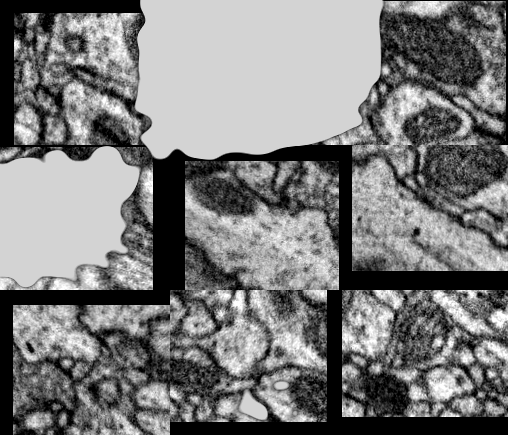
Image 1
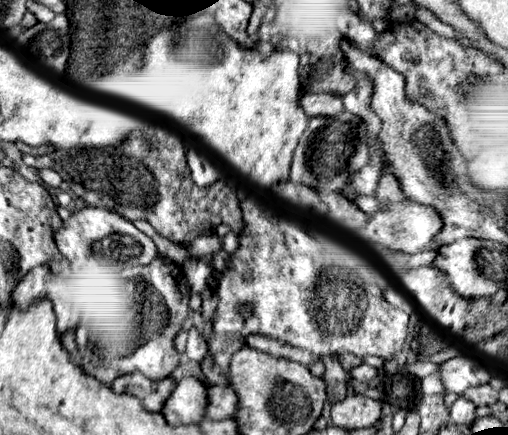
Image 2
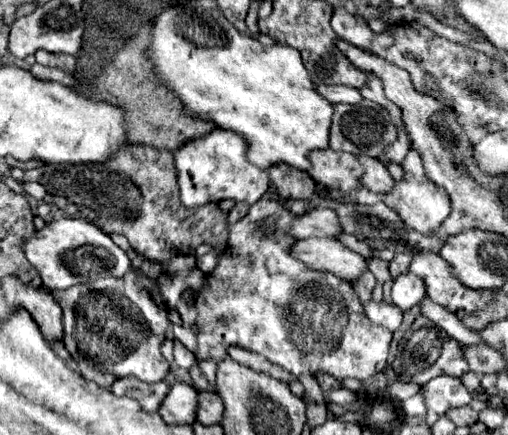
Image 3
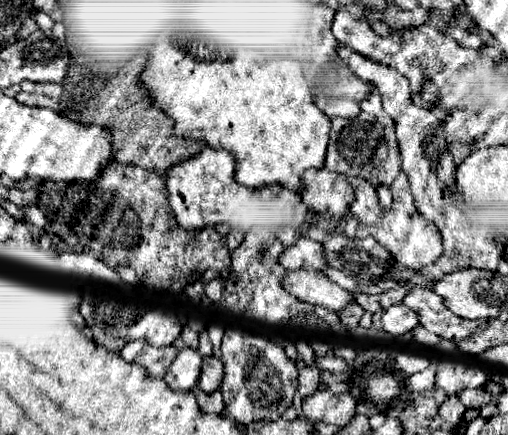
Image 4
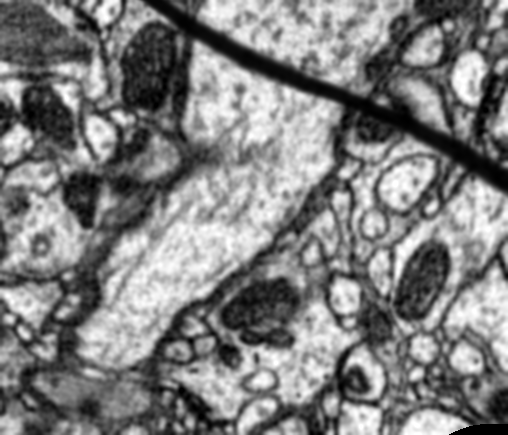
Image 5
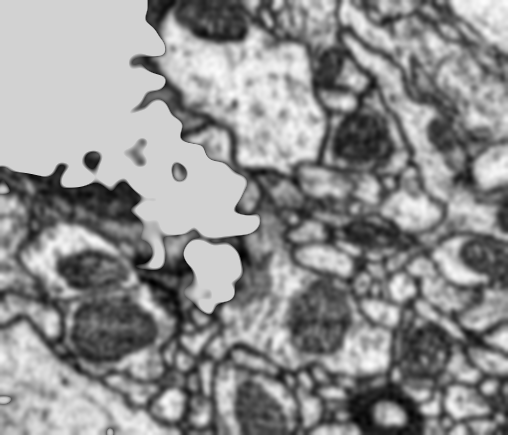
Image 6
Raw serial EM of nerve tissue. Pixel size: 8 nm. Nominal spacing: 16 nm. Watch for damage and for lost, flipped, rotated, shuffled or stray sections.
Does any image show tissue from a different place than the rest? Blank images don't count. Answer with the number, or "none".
5

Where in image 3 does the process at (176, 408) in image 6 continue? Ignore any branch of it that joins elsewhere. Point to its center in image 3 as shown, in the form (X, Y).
(180, 407)

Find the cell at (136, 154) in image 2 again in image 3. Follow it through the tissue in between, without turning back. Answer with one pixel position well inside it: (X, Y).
(132, 195)

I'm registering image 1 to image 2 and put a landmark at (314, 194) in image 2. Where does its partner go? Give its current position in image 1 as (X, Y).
(177, 299)

